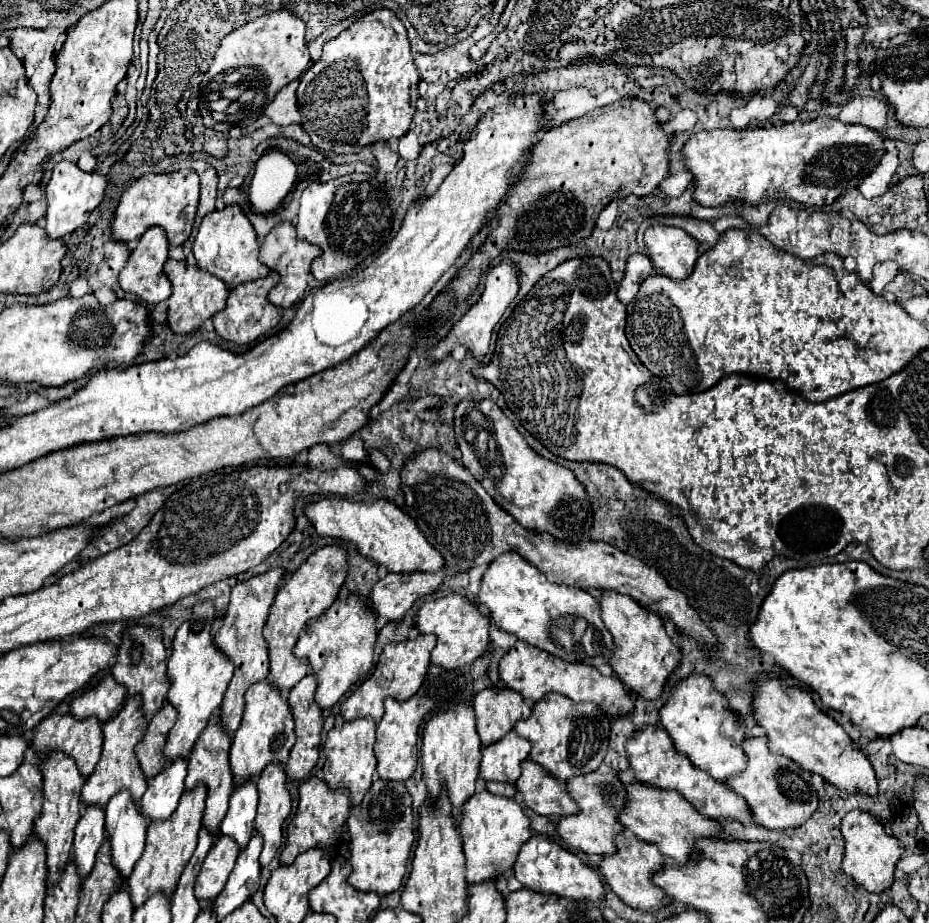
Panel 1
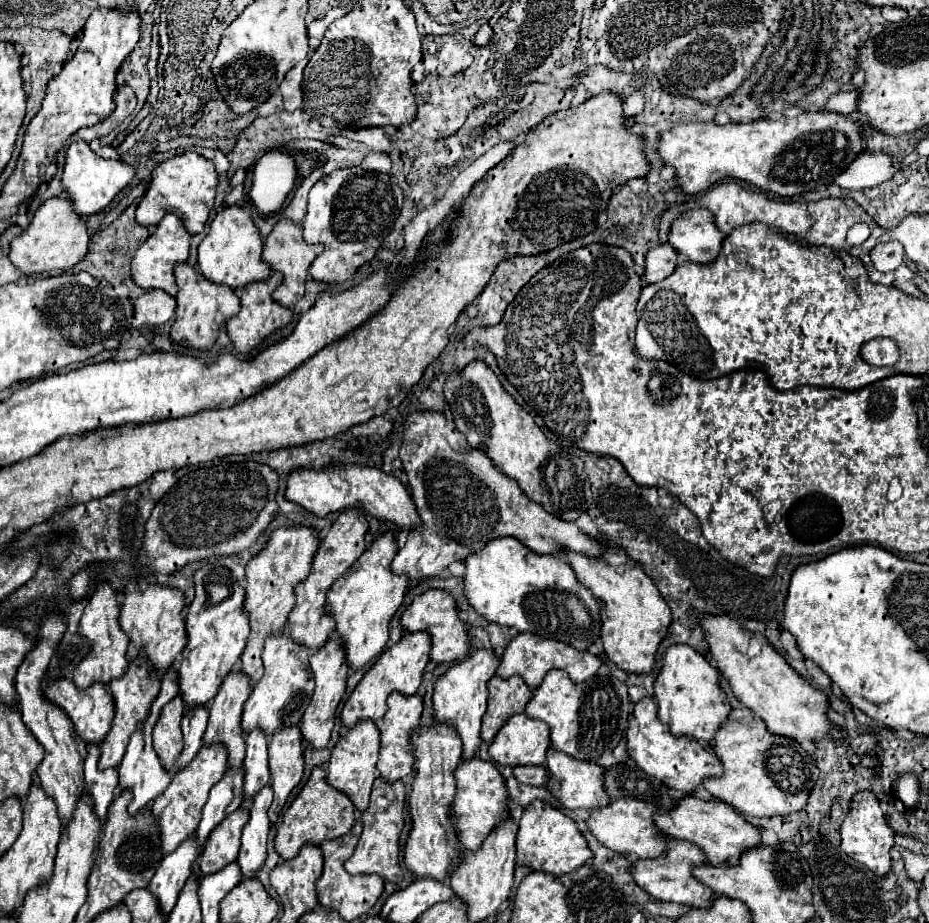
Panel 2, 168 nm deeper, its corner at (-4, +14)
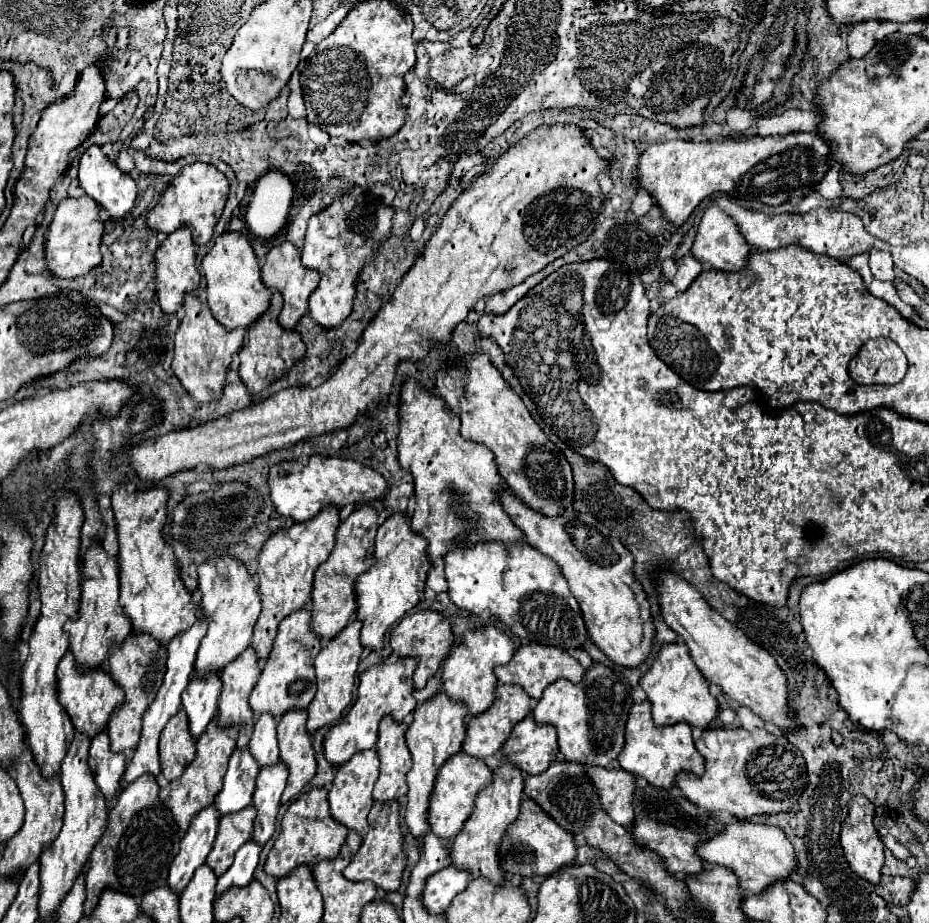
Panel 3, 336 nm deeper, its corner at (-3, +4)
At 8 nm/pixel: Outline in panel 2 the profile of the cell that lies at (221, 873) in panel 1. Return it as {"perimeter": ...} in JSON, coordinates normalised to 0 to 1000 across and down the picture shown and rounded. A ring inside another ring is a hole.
{"perimeter":[[[257,874],[249,883],[244,883],[225,905],[219,924],[214,926],[214,939],[219,948],[227,948],[238,944],[242,937],[251,935],[257,924],[259,900],[268,887],[268,876]]]}

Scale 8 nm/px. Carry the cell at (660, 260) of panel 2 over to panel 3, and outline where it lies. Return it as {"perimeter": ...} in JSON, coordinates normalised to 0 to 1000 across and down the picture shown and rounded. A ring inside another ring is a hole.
{"perimeter":[[[738,276],[734,283],[730,283],[730,296],[723,300],[723,307],[732,315],[738,315],[756,294],[758,294],[758,287],[749,278]]]}

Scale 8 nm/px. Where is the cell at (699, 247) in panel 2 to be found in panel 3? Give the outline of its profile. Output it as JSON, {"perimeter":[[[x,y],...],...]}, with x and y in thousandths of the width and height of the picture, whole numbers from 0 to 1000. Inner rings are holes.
{"perimeter":[[[762,224],[753,239],[745,276],[773,294],[794,294],[803,289],[807,274],[809,268],[801,263],[792,239],[779,233],[775,224]]]}

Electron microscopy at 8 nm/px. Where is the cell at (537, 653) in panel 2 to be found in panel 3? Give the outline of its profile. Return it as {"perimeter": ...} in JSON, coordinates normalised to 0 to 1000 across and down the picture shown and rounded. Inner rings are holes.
{"perimeter":[[[568,697],[562,699],[555,707],[553,714],[545,720],[534,720],[532,723],[532,731],[536,736],[536,740],[551,740],[551,742],[560,742],[571,755],[581,757],[583,749],[601,738],[601,736],[611,736],[616,740],[624,740],[629,733],[629,723],[616,712],[611,710],[607,703],[603,701],[590,701],[590,699],[579,699],[579,697]]]}

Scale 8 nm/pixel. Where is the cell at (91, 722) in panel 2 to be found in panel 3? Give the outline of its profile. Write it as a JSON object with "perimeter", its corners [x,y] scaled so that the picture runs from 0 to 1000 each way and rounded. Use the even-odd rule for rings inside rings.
{"perimeter":[[[73,705],[65,720],[62,720],[62,755],[65,762],[69,764],[69,768],[73,770],[80,788],[86,794],[93,794],[95,798],[101,798],[105,792],[110,792],[123,768],[127,768],[133,762],[133,751],[127,744],[127,740],[121,736],[121,731],[108,723],[110,727],[90,727],[90,731],[86,731],[86,727],[82,727],[82,714],[78,710],[78,705]]]}

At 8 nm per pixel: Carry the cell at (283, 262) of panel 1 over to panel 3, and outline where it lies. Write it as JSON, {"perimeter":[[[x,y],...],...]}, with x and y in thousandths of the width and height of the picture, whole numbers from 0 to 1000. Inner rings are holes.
{"perimeter":[[[306,261],[304,265],[293,268],[291,274],[286,276],[286,283],[282,289],[282,304],[286,311],[301,315],[306,322],[306,335],[299,343],[299,350],[306,356],[316,356],[321,352],[321,348],[325,346],[325,341],[332,337],[332,322],[342,311],[342,296],[336,291],[329,291],[323,285],[323,270],[310,261]]]}

